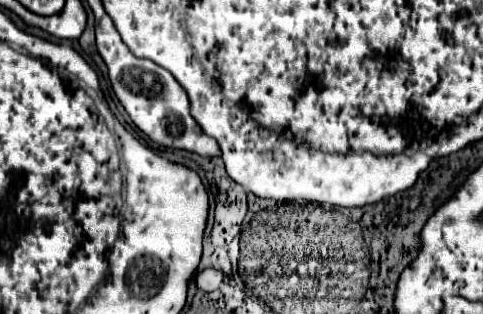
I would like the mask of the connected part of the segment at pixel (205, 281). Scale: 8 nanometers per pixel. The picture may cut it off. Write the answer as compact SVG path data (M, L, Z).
M201 271L197 277L195 277L195 285L197 285L197 289L201 289L201 291L213 291L213 289L217 289L219 287L219 283L221 283L221 277L217 277L215 273L219 273L219 271Z

